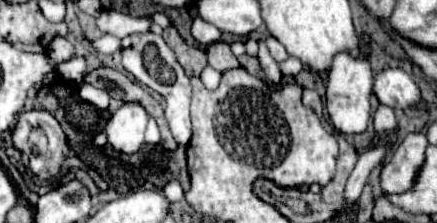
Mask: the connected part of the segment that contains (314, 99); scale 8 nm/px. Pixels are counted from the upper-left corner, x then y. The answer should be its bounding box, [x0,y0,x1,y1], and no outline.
[302,89,322,117]

